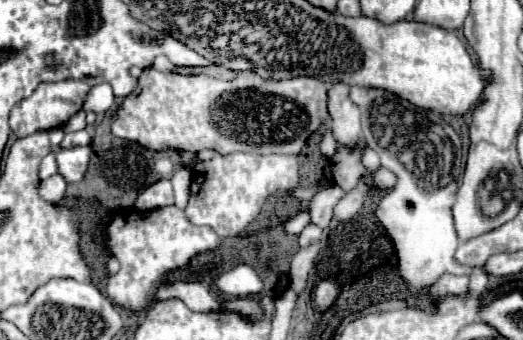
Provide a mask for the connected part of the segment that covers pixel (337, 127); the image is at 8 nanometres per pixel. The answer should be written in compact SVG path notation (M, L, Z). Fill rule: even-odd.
M336 83L328 91L328 111L332 117L332 133L338 143L346 143L354 147L358 139L362 139L360 129L360 111L348 97L350 87L344 83Z

